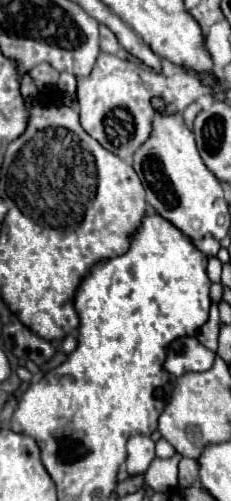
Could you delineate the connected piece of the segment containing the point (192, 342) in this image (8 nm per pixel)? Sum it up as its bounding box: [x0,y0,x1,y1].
[164,336,214,376]

